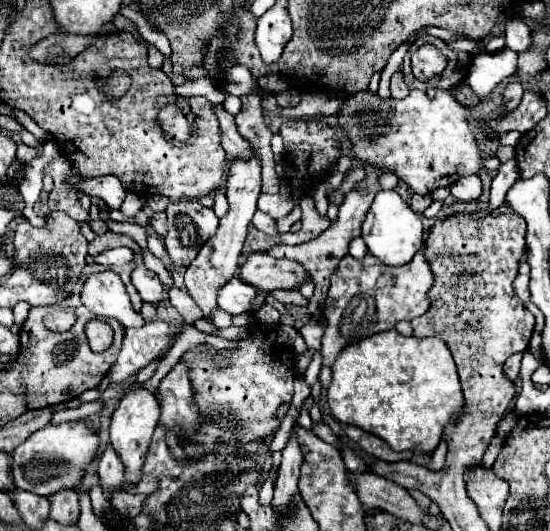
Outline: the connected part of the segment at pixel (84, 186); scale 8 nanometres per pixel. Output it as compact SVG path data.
M74 169L66 175L64 179L66 185L74 187L76 191L90 195L90 197L100 197L106 201L106 205L110 209L118 209L126 197L126 191L122 189L122 183L114 177L114 175L106 175L106 177L92 177L92 179L84 179L80 173L76 173Z

